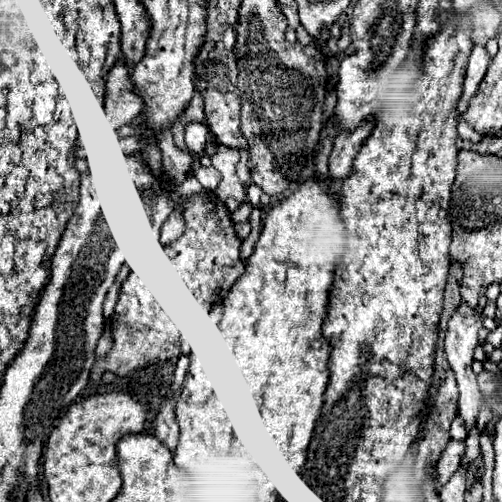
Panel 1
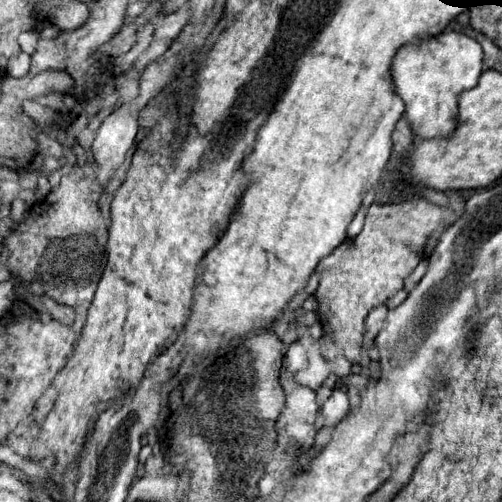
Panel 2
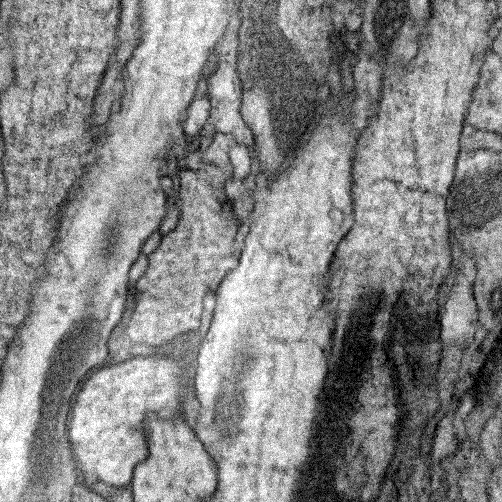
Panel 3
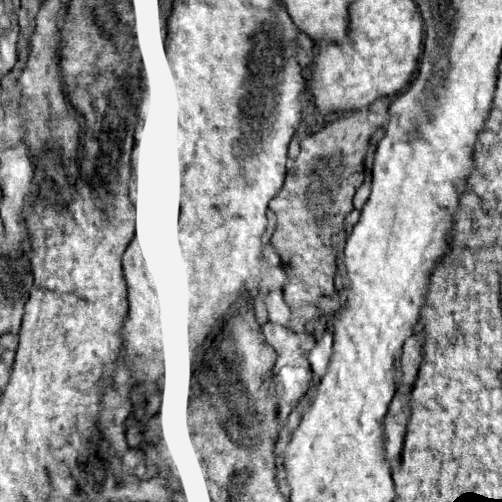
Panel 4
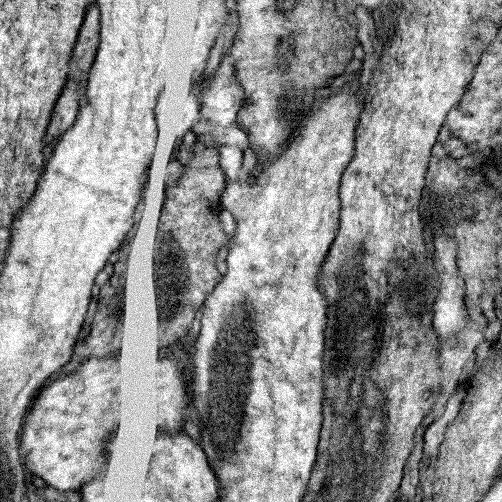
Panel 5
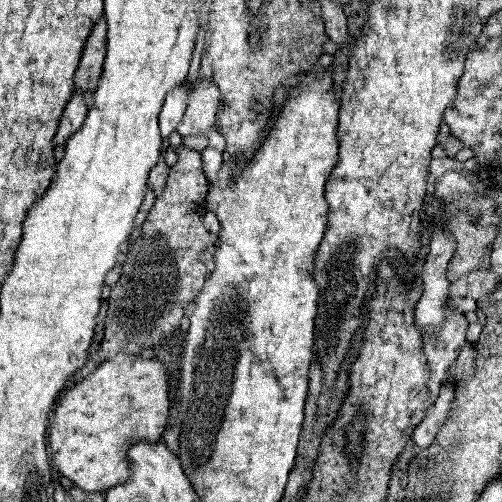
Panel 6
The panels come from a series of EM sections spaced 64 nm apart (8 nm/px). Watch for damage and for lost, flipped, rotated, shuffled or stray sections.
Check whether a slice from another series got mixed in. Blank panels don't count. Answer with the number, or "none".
none

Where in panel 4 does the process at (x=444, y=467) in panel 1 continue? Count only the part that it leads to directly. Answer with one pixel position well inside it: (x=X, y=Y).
(x=5, y=55)

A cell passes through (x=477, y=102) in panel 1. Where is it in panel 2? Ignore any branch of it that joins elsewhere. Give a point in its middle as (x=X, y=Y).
(x=30, y=356)

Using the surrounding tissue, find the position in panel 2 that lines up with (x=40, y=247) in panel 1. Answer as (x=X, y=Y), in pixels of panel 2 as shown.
(x=472, y=344)

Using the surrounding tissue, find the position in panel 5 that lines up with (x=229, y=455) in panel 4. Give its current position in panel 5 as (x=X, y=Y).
(x=291, y=30)

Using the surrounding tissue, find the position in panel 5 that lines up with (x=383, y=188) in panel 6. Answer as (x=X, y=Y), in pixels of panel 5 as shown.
(x=388, y=183)

